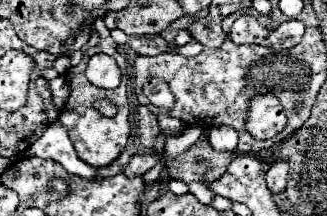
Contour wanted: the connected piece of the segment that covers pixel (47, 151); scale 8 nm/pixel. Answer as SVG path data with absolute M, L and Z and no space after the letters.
M54 121L46 131L44 135L24 153L26 157L42 157L42 159L54 159L58 161L68 173L74 173L74 175L80 175L80 177L86 177L86 179L92 179L96 177L96 169L90 167L88 163L80 161L80 157L76 155L74 147L72 147L72 141L66 133L66 129Z

